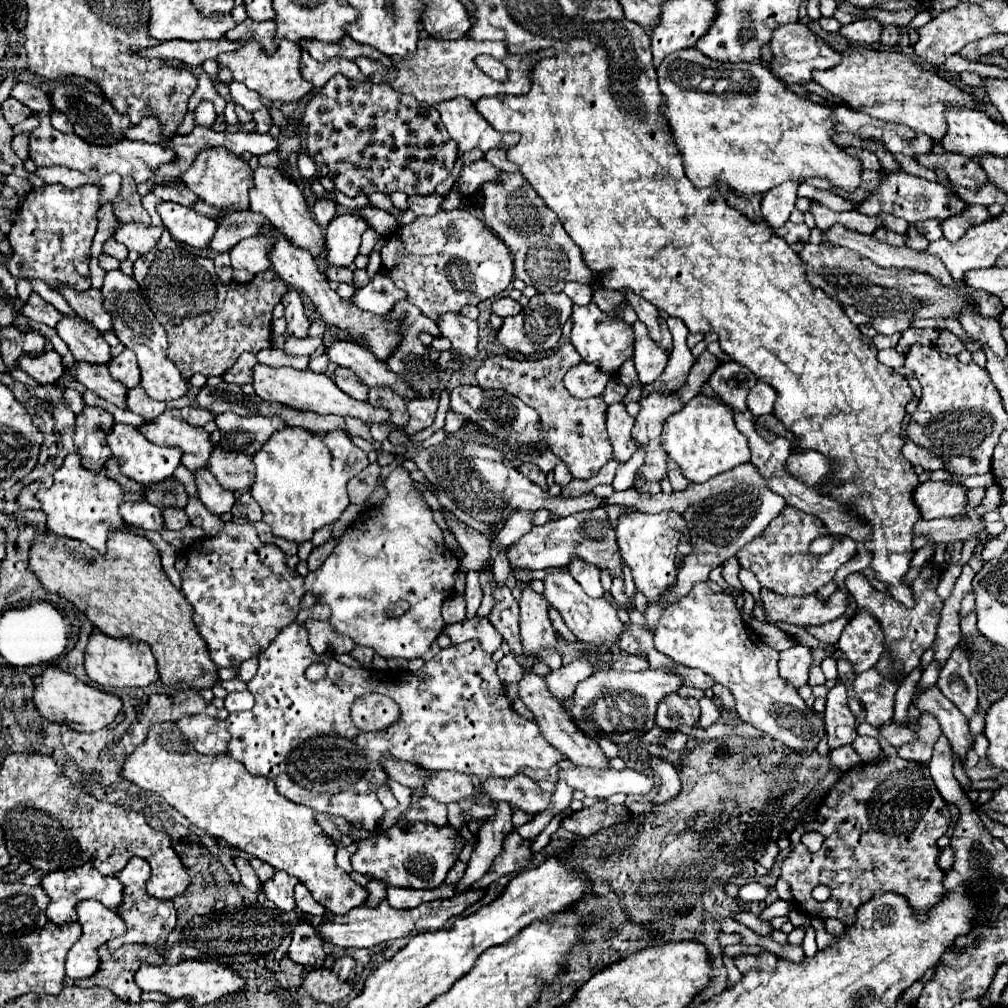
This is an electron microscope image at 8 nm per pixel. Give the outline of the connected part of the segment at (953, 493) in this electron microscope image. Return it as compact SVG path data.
M924 482L914 490L914 502L924 520L962 514L968 504L968 488L950 482Z

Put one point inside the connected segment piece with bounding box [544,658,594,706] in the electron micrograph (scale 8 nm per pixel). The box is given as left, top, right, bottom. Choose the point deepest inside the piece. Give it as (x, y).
(560, 684)

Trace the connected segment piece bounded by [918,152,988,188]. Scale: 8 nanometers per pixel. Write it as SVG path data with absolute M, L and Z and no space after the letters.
M944 152L940 156L928 154L918 158L918 164L926 168L942 168L954 184L966 188L978 188L988 182L984 168L978 162L972 162L960 154L950 154L950 152Z

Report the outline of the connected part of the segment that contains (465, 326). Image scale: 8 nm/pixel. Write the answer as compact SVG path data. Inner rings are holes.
M444 312L436 320L440 334L452 342L452 348L474 360L476 356L476 344L478 344L478 324L462 314L456 312Z

